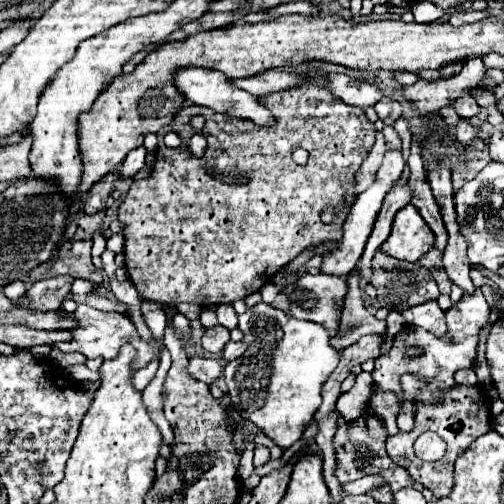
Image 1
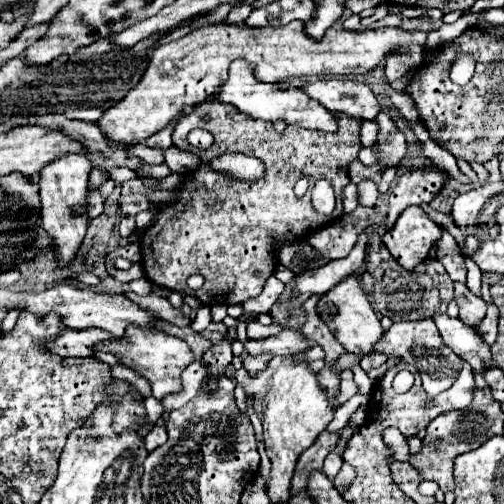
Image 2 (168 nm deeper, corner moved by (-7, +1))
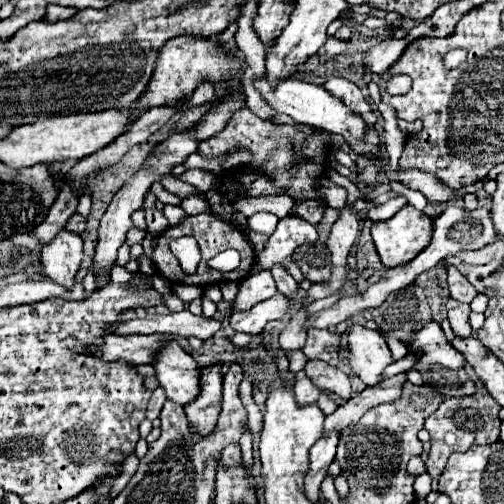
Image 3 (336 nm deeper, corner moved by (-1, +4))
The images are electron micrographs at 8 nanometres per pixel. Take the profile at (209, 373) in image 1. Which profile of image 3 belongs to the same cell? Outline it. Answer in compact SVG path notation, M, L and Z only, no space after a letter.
M159 386L152 392L151 400L149 400L149 408L147 408L147 418L149 420L155 420L159 416L159 412L161 412L165 401L165 391Z

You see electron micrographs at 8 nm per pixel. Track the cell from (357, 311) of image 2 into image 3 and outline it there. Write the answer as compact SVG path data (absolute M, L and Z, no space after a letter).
M353 324L351 332L347 334L347 342L351 368L361 378L361 382L365 386L381 384L385 368L393 364L393 356L385 338L375 330L367 330L361 324Z

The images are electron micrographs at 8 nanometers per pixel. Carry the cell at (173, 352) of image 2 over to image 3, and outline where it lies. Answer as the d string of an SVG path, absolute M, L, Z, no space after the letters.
M171 340L163 346L163 350L157 354L153 366L157 372L155 376L157 376L159 384L165 388L169 400L173 400L177 404L187 404L199 396L199 392L201 392L201 368L193 360L193 356L187 354L175 340Z

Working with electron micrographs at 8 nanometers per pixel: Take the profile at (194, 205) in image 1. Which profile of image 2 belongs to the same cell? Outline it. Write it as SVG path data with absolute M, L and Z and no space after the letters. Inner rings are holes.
M209 99L201 105L197 105L191 113L183 113L175 125L173 131L173 145L195 153L199 159L203 159L203 167L197 167L195 171L189 171L183 175L183 183L179 185L177 191L177 201L167 203L167 205L153 205L151 209L155 211L151 227L147 227L141 233L141 267L145 273L145 279L157 287L165 287L169 291L179 291L185 295L197 297L203 305L235 305L235 303L245 303L247 299L257 297L263 291L265 281L275 273L277 267L277 251L281 243L295 243L301 239L307 239L309 233L319 231L331 221L337 221L343 215L343 189L351 181L349 179L349 163L357 159L357 153L361 151L361 123L359 119L353 119L345 113L333 113L337 121L337 131L335 133L325 133L325 131L313 131L313 129L303 129L303 127L287 127L283 133L277 133L271 123L265 121L227 121L227 117L237 117L237 111L229 111L229 105L223 105L215 99ZM207 115L209 121L201 121L201 117ZM191 129L207 129L215 141L209 149L195 149L187 141L187 133ZM221 153L243 153L243 155L253 155L265 163L265 177L257 183L241 183L235 179L227 179L221 173L211 171L205 163ZM309 175L311 181L317 179L327 179L331 181L337 197L337 211L333 217L321 217L311 203L311 187L303 197L297 197L293 193L293 187L299 177ZM191 275L203 275L205 285L197 291L187 287L187 279Z

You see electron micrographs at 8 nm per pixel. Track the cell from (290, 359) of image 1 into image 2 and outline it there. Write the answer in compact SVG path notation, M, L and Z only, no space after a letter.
M309 349L287 355L287 357L273 357L263 371L259 371L255 377L249 375L247 369L237 369L235 383L239 383L245 389L247 401L253 405L255 413L263 421L263 435L265 435L265 447L267 455L271 459L271 483L267 487L267 495L271 503L287 503L289 501L289 489L291 489L291 477L295 471L295 463L307 447L311 447L317 439L317 435L327 427L327 423L333 419L333 409L327 405L325 389L319 385L319 373L311 371L309 361L297 361L307 355Z

